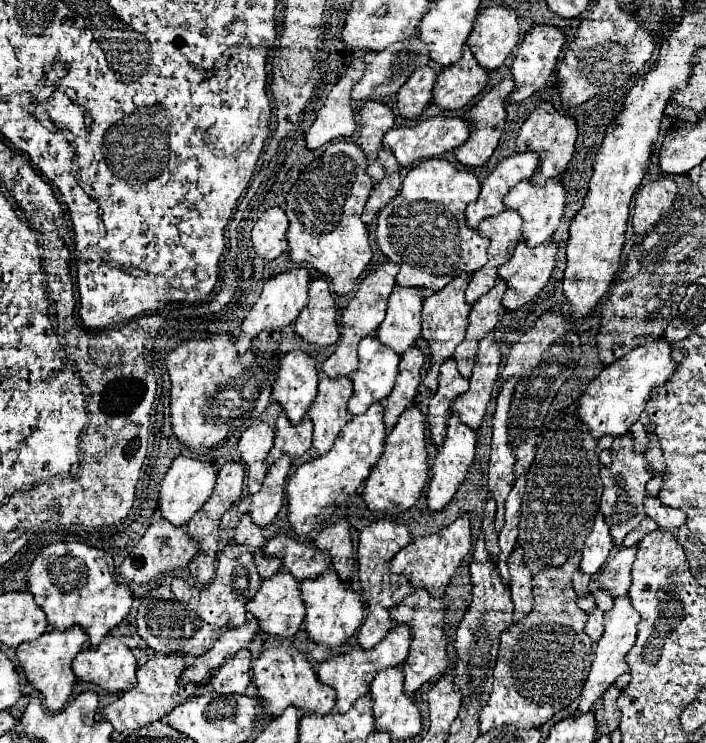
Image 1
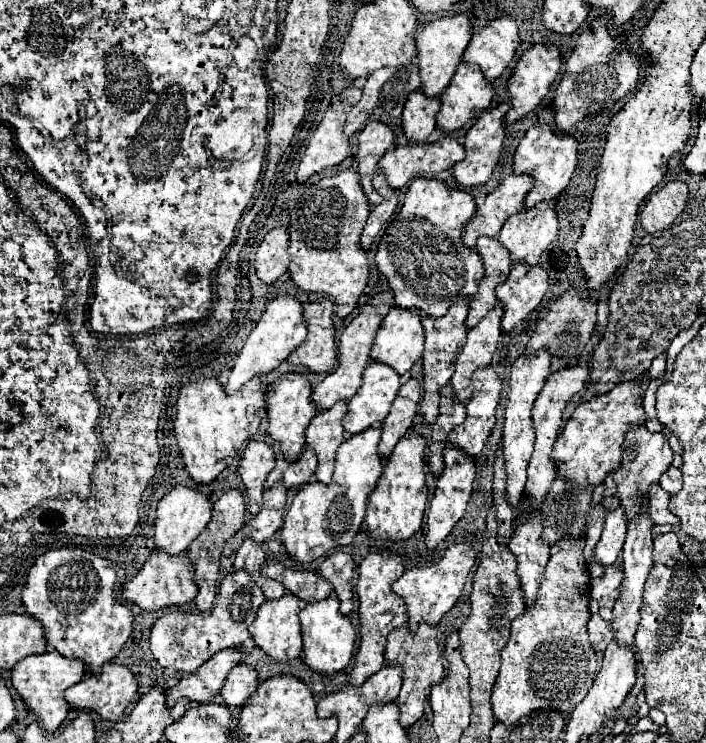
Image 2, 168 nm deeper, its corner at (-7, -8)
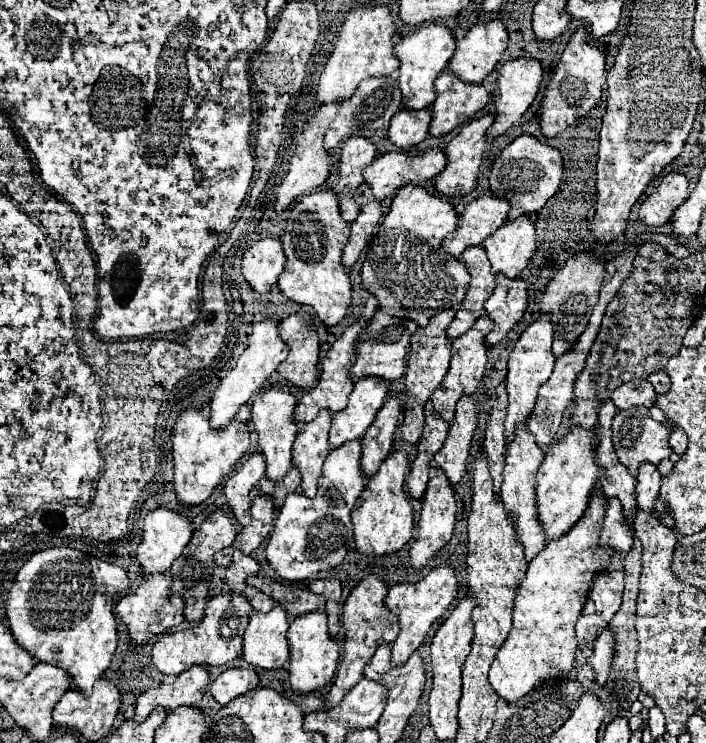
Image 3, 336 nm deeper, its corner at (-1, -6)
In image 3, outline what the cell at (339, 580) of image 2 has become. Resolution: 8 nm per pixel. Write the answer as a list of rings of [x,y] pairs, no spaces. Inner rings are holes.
[[[319,578],[309,584],[313,594],[319,594],[327,600],[327,620],[329,620],[329,634],[335,638],[339,632],[339,604],[341,604],[341,582],[337,578]]]

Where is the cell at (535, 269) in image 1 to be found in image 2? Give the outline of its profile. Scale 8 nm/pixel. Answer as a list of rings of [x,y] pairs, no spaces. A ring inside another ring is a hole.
[[[515,262],[511,266],[509,278],[499,284],[497,298],[505,304],[505,314],[501,320],[503,330],[513,330],[531,310],[535,310],[549,288],[549,274],[541,266],[529,266]]]

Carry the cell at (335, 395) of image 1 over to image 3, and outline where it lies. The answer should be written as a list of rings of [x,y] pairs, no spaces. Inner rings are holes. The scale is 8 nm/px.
[[[321,410],[321,414],[301,426],[293,444],[293,466],[301,472],[301,490],[307,498],[315,496],[317,478],[321,476],[321,466],[331,450],[327,442],[331,426],[331,414]]]

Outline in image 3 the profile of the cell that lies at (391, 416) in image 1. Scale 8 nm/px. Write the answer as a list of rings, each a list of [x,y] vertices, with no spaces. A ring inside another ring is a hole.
[[[389,398],[383,408],[377,412],[375,422],[369,426],[367,434],[361,440],[363,454],[361,454],[361,472],[363,476],[373,476],[381,462],[389,456],[389,450],[393,446],[393,434],[395,426],[401,414],[401,402],[399,398]]]

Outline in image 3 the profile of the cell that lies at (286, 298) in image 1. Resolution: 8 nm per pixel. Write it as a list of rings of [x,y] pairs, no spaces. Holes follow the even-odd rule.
[[[265,320],[253,326],[253,334],[251,334],[251,342],[247,346],[247,350],[241,354],[241,358],[237,360],[237,366],[219,382],[219,388],[215,390],[213,398],[211,398],[211,416],[209,422],[213,426],[213,430],[223,430],[225,424],[229,424],[235,414],[239,412],[239,408],[243,404],[249,402],[249,398],[263,386],[263,382],[267,378],[271,378],[271,374],[277,370],[277,366],[287,358],[287,344],[279,338],[279,324],[273,320]]]

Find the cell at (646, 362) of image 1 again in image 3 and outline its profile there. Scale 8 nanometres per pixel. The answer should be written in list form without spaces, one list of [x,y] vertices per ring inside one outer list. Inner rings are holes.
[[[575,428],[561,442],[553,444],[545,454],[545,460],[537,472],[537,508],[547,542],[557,540],[571,530],[571,526],[583,516],[591,490],[599,488],[605,472],[595,464],[593,458],[597,446],[595,434],[595,430],[589,432],[585,428]]]

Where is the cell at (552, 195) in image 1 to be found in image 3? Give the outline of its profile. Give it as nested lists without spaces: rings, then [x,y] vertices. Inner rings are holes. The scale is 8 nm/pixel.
[[[519,216],[513,222],[505,222],[495,234],[485,238],[483,248],[493,274],[517,278],[535,252],[535,226],[529,216]]]

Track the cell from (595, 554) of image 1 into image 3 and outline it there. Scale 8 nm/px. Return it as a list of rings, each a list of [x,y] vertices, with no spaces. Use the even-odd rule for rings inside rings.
[[[611,498],[609,506],[607,506],[605,524],[603,524],[603,530],[601,530],[601,546],[609,544],[617,552],[627,554],[629,548],[633,546],[633,536],[635,536],[633,520],[629,522],[625,518],[619,498]]]

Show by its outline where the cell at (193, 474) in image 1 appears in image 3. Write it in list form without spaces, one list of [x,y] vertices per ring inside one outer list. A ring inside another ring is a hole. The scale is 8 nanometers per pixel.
[[[167,508],[149,512],[143,526],[143,540],[137,548],[137,562],[145,576],[167,572],[189,544],[191,534],[189,518]]]

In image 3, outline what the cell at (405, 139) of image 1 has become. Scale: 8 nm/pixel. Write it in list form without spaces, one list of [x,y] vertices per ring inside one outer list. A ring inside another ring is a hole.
[[[431,150],[431,152],[419,154],[419,156],[409,156],[407,152],[387,152],[387,154],[375,158],[363,170],[363,182],[371,188],[371,192],[377,200],[385,200],[385,198],[391,198],[405,184],[419,184],[423,180],[433,180],[439,172],[443,172],[445,166],[447,166],[447,158],[439,150]]]

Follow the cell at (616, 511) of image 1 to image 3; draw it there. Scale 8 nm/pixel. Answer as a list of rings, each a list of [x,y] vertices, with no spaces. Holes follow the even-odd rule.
[[[633,406],[627,410],[619,410],[613,418],[613,444],[615,444],[617,454],[629,454],[625,456],[623,464],[629,468],[631,474],[635,474],[637,466],[645,460],[659,464],[663,458],[671,456],[673,450],[669,446],[669,434],[671,434],[671,428],[661,422],[655,422],[649,414],[649,408],[645,406]],[[635,454],[641,454],[641,456],[637,458]]]

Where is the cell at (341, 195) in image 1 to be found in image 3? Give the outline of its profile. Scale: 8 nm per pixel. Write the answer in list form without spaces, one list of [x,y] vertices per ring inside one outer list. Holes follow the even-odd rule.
[[[317,188],[293,204],[285,216],[285,234],[281,238],[287,264],[279,276],[279,290],[297,304],[307,304],[325,326],[337,326],[351,302],[351,280],[341,270],[341,254],[347,244],[351,224],[347,224],[337,206],[337,196],[329,188]]]

